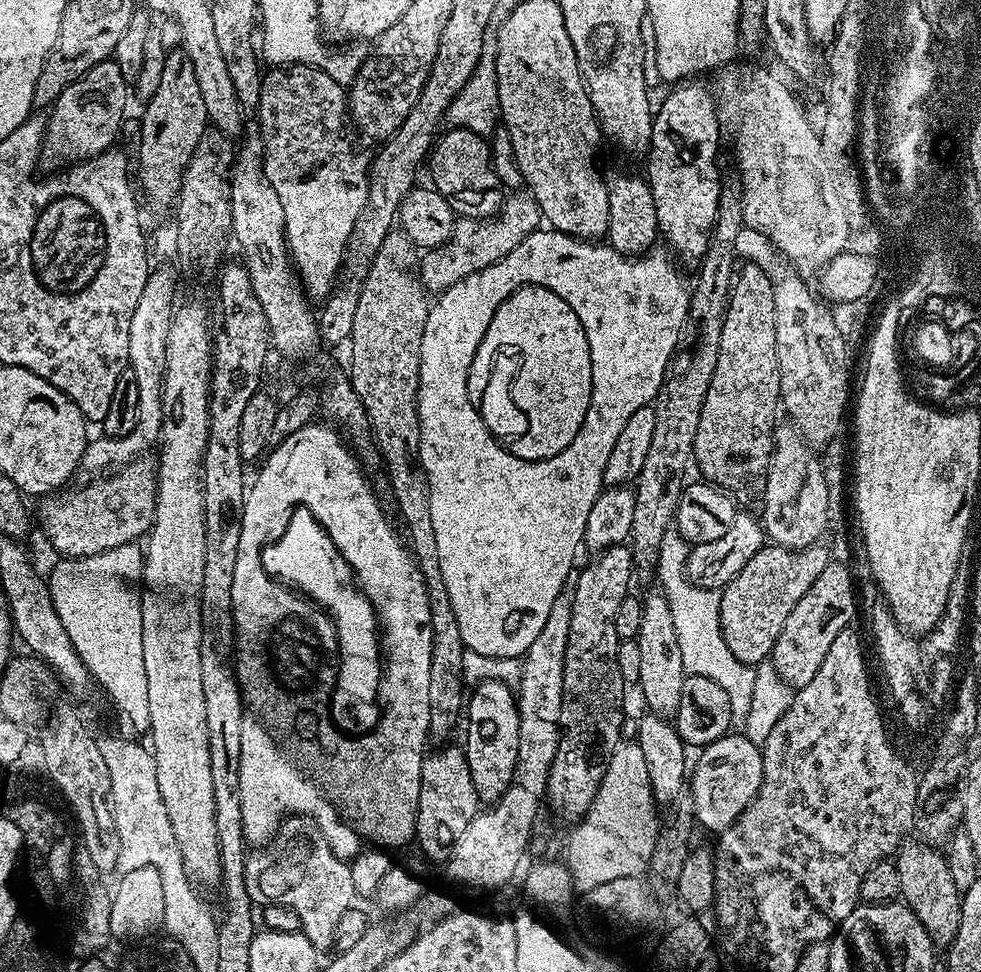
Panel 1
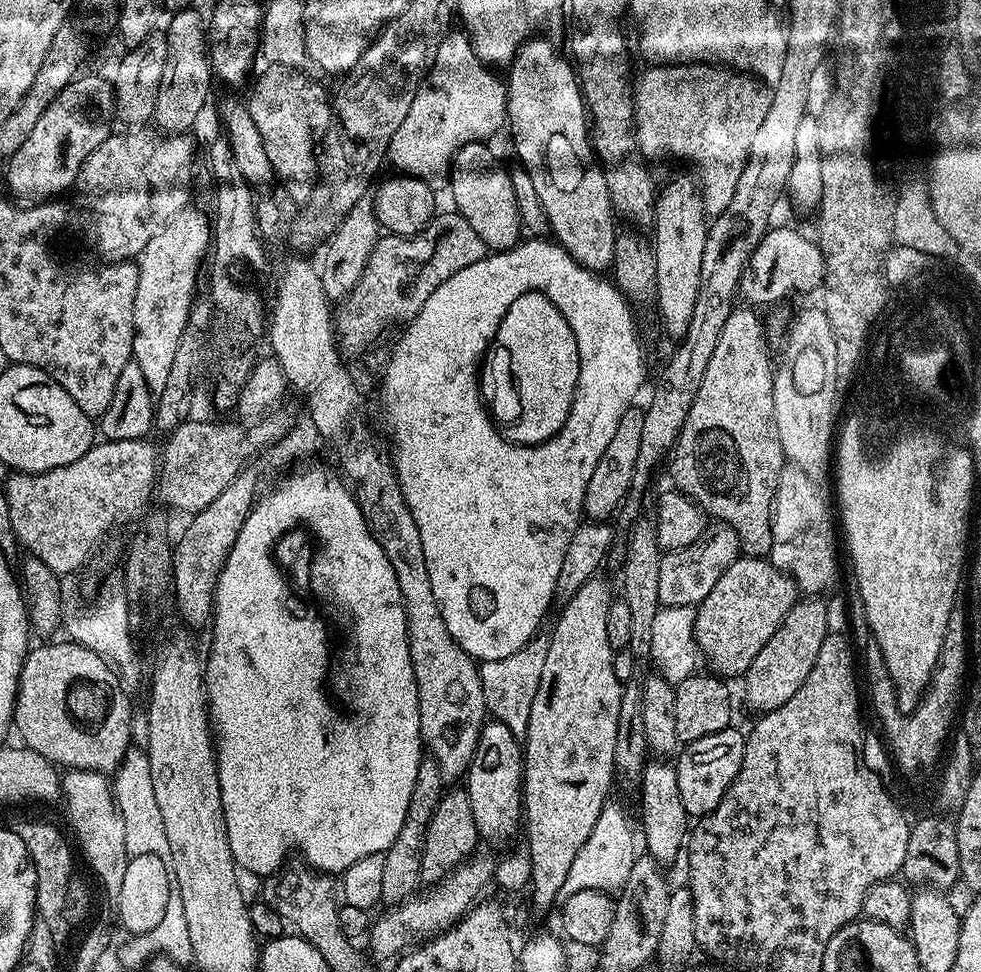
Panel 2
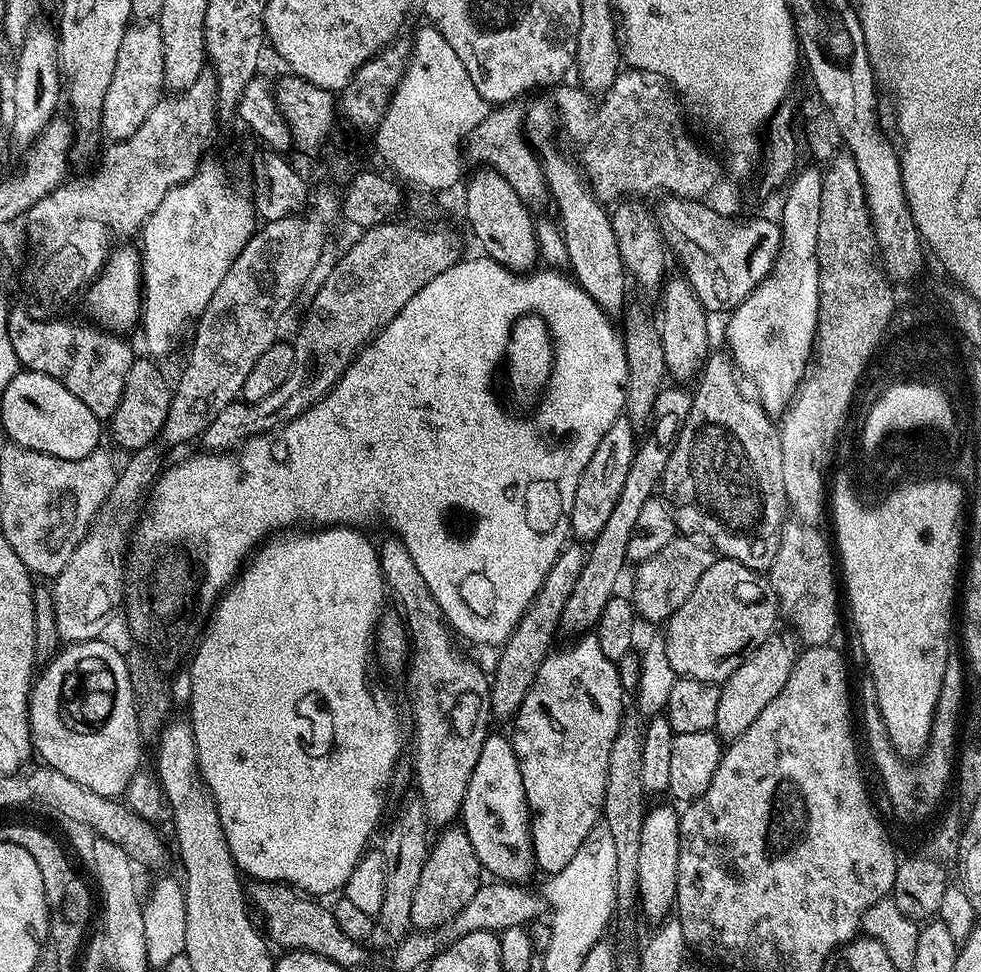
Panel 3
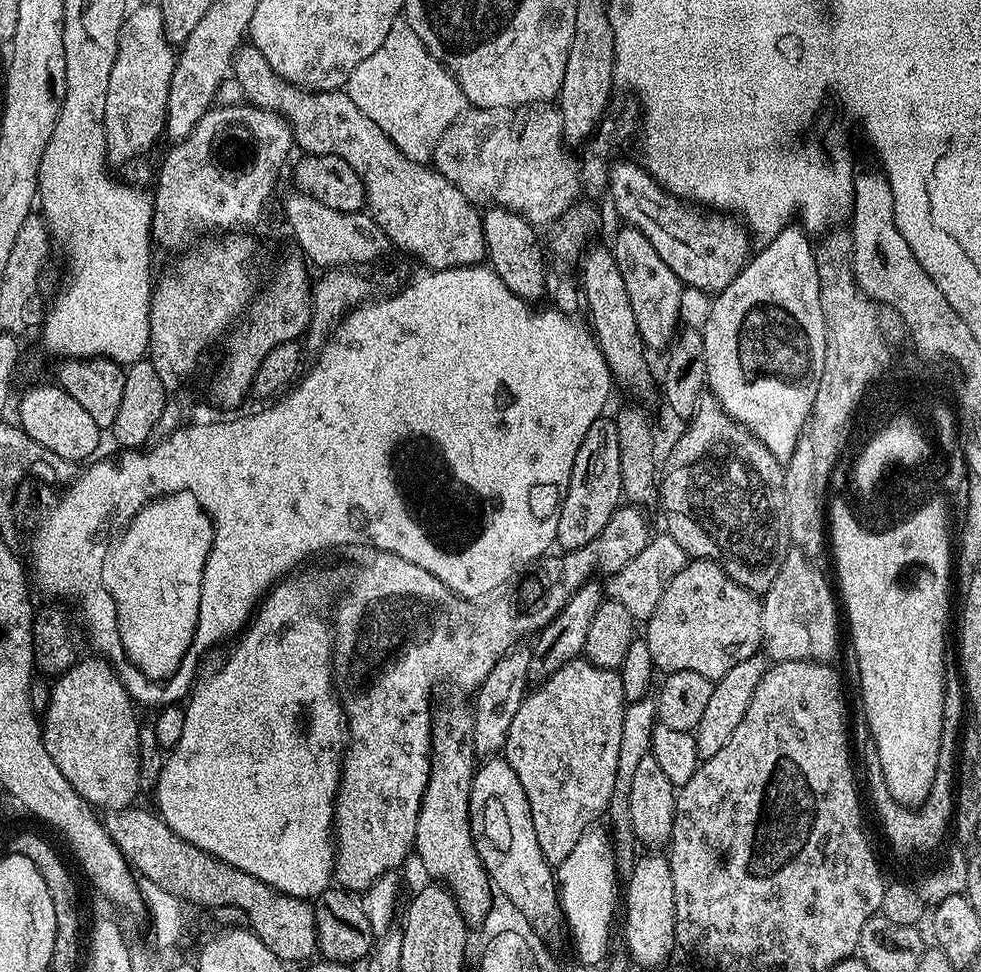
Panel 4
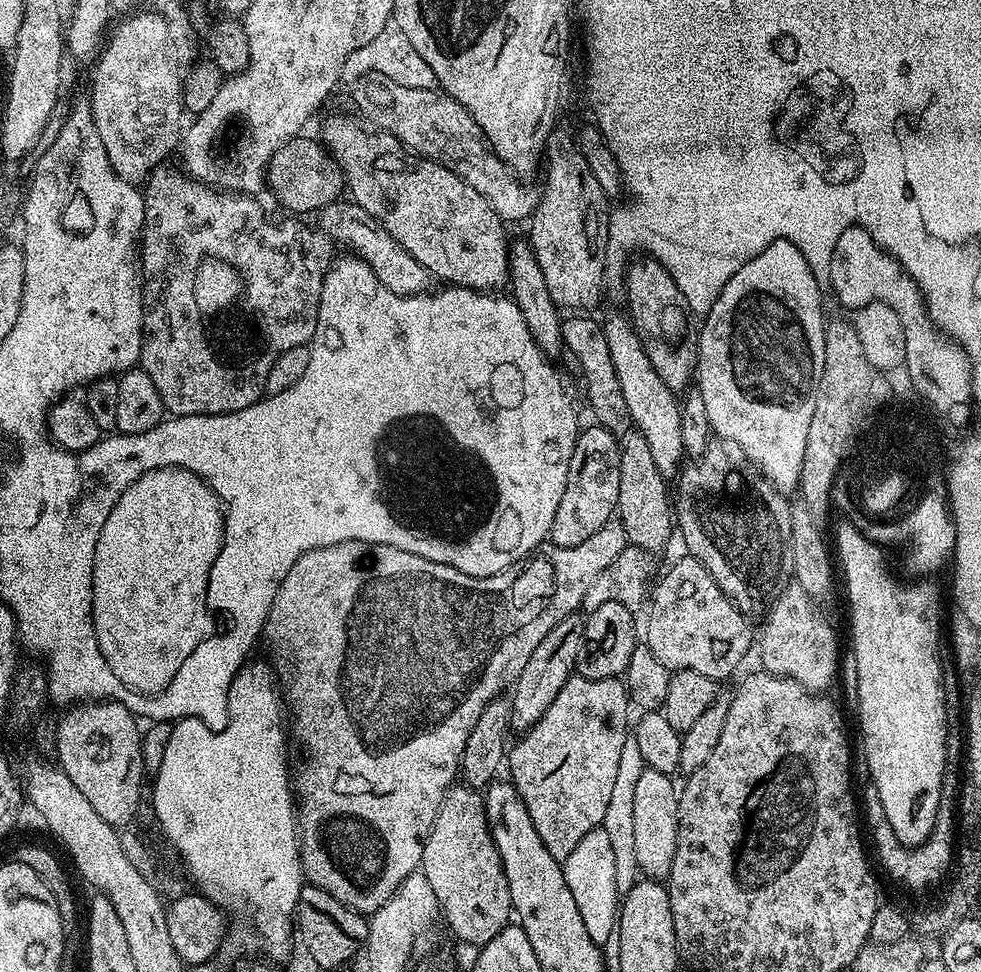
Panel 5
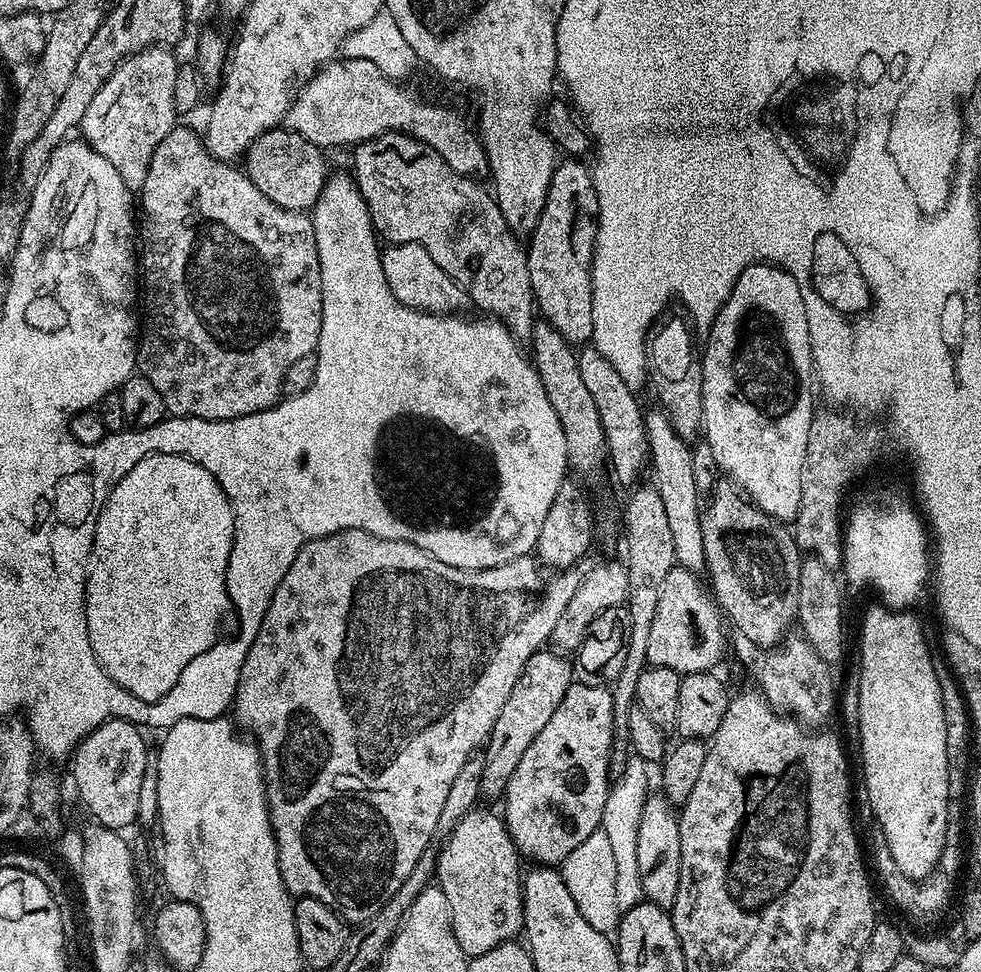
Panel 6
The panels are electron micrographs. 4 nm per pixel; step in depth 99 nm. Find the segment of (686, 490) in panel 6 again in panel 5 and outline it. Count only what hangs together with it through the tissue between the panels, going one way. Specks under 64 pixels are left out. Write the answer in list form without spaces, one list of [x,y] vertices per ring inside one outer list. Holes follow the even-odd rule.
[[[627,315],[603,317],[602,327],[606,346],[610,348],[610,362],[614,364],[614,374],[618,374],[618,386],[622,389],[622,398],[626,401],[626,410],[635,431],[646,438],[646,446],[650,446],[650,455],[654,457],[654,466],[658,466],[664,477],[675,477],[686,460],[677,393],[672,392],[670,386],[658,378],[658,370],[650,366],[650,358],[646,358],[646,350]]]

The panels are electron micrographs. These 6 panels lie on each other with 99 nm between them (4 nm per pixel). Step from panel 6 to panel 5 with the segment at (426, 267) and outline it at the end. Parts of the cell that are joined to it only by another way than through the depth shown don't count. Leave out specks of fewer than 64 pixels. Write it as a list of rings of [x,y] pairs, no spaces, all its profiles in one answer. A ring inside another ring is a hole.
[[[339,200],[321,209],[318,217],[321,230],[334,241],[348,246],[361,260],[368,263],[375,276],[391,293],[399,296],[416,296],[425,293],[432,277],[420,262],[407,254],[372,215],[367,214],[351,200]]]

